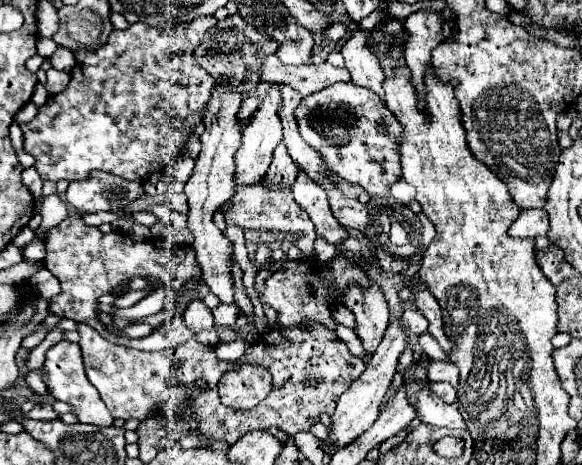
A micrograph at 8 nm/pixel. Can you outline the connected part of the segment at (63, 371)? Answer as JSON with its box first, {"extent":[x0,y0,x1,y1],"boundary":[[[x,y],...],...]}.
{"extent":[43,341,113,427],"boundary":[[[59,341],[57,345],[53,345],[47,351],[47,359],[45,359],[45,365],[43,365],[43,381],[45,381],[51,397],[55,397],[57,401],[63,401],[63,403],[73,407],[71,413],[77,417],[79,423],[87,423],[87,425],[95,425],[95,427],[111,427],[113,417],[107,411],[107,407],[101,403],[95,387],[89,383],[89,379],[85,375],[81,349],[79,349],[77,343]]]}

